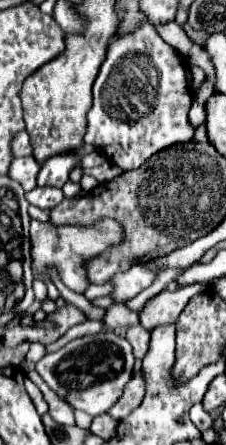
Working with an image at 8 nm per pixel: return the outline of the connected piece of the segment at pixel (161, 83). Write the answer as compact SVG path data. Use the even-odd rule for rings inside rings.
M144 25L110 43L106 59L94 81L94 105L88 113L88 133L84 141L98 147L108 157L108 161L116 163L118 167L126 171L138 169L154 153L174 143L192 139L194 129L188 123L190 105L192 105L192 91L186 83L182 55L172 45L164 43L152 25Z

